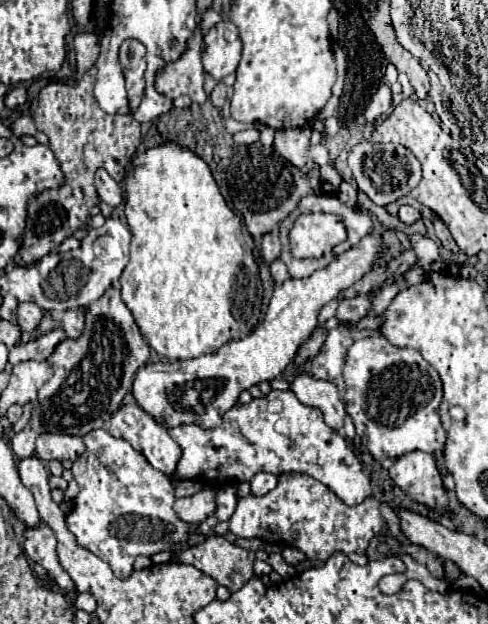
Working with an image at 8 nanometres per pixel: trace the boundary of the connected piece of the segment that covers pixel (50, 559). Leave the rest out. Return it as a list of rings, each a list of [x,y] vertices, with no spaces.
[[[41,523],[37,529],[25,529],[25,553],[31,561],[35,561],[37,565],[45,567],[49,571],[49,575],[55,579],[55,583],[61,587],[61,591],[65,591],[67,595],[77,595],[77,587],[71,581],[71,577],[63,571],[63,567],[57,563],[57,553],[55,553],[55,545],[57,539],[53,539],[53,531],[49,531],[49,527],[45,527],[45,523]]]

